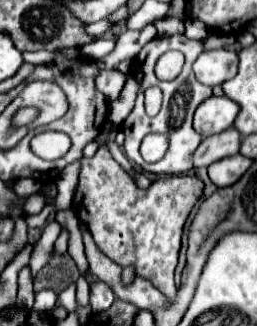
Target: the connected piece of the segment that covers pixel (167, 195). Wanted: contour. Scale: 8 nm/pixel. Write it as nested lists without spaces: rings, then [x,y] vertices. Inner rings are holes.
[[[99,146],[93,158],[81,160],[79,186],[73,196],[73,212],[91,230],[97,248],[119,266],[133,266],[135,274],[153,286],[171,304],[177,294],[173,272],[181,248],[183,226],[203,194],[197,176],[171,176],[151,182],[147,190],[135,186],[133,178],[113,160],[107,146]]]

